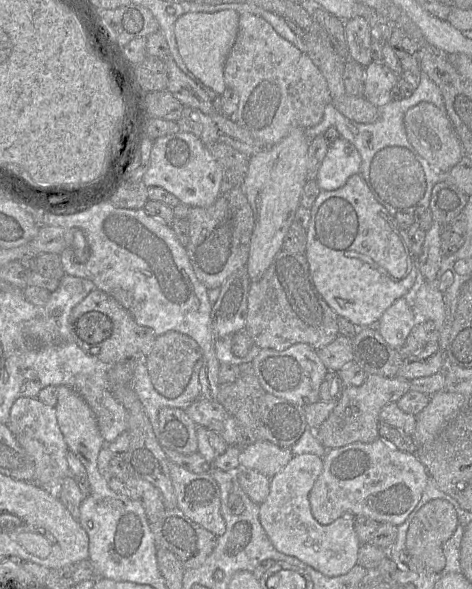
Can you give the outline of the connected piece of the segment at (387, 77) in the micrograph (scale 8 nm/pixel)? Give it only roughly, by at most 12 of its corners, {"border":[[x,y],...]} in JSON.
{"border":[[384,62],[364,67],[363,96],[376,107],[391,101],[399,78]]}

